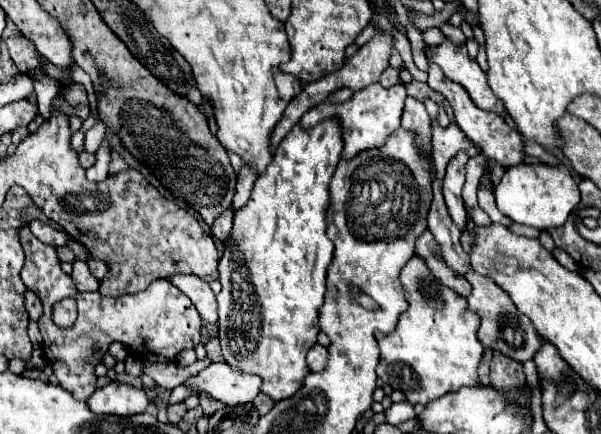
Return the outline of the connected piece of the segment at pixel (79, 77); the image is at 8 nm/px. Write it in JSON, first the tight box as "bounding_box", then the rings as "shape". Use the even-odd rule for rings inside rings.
{"bounding_box":[71,64,99,113],"shape":[[[74,64],[72,67],[71,78],[75,83],[82,84],[85,87],[88,95],[91,113],[99,113],[95,91],[89,75],[87,75],[78,65]]]}

